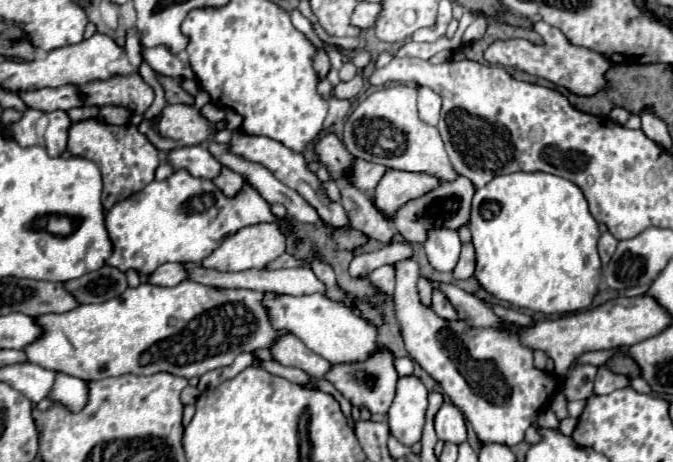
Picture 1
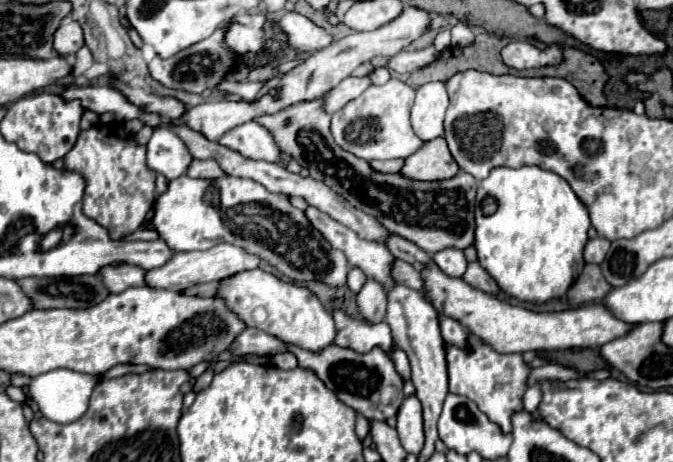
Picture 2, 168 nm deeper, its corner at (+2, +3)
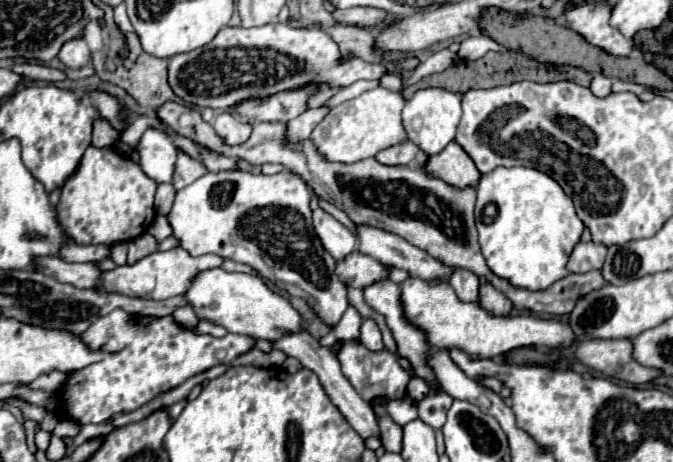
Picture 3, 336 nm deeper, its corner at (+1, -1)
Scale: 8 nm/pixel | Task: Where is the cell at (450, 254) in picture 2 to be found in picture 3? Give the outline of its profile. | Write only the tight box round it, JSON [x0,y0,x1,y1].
[449,269,479,303]

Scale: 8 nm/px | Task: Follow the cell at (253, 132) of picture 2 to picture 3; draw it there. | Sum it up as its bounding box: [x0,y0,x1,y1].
[211,113,251,145]

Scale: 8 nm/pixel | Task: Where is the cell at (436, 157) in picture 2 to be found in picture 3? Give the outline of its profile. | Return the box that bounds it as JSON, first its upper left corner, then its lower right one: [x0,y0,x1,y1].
[423,141,481,189]

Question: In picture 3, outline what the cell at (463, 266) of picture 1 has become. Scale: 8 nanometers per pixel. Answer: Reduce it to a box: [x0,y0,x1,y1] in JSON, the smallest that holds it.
[481,283,513,317]

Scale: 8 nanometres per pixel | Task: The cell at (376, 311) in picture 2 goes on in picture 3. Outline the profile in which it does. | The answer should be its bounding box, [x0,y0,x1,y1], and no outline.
[361,319,383,351]

